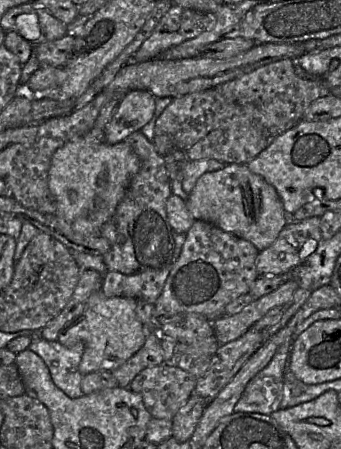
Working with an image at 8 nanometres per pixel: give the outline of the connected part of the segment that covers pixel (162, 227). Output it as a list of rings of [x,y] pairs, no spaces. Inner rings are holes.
[[[140,131],[129,135],[125,142],[130,145],[140,159],[140,170],[131,179],[126,194],[117,207],[112,219],[116,228],[116,240],[102,258],[108,271],[134,275],[146,271],[158,271],[171,267],[174,263],[174,231],[169,224],[166,214],[166,201],[172,194],[165,159],[156,152],[153,143],[149,142]]]

